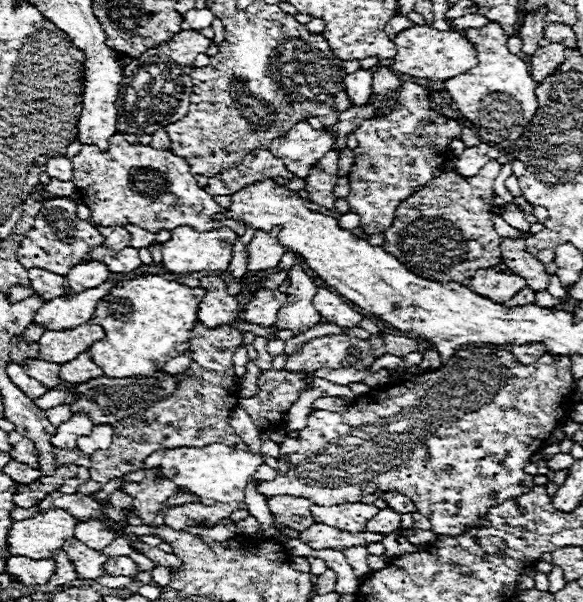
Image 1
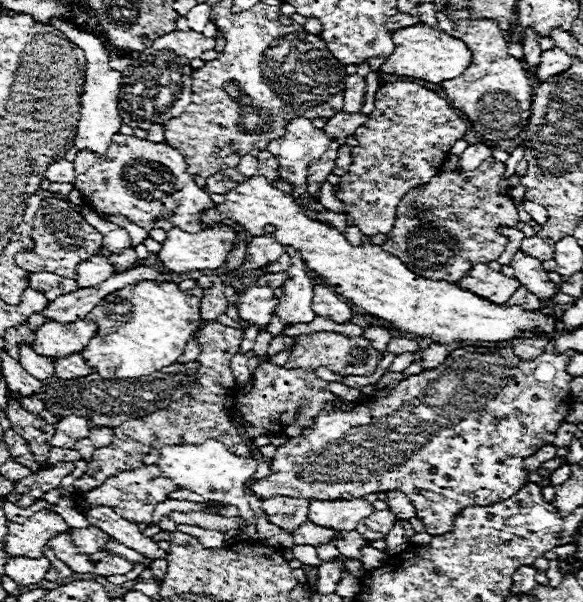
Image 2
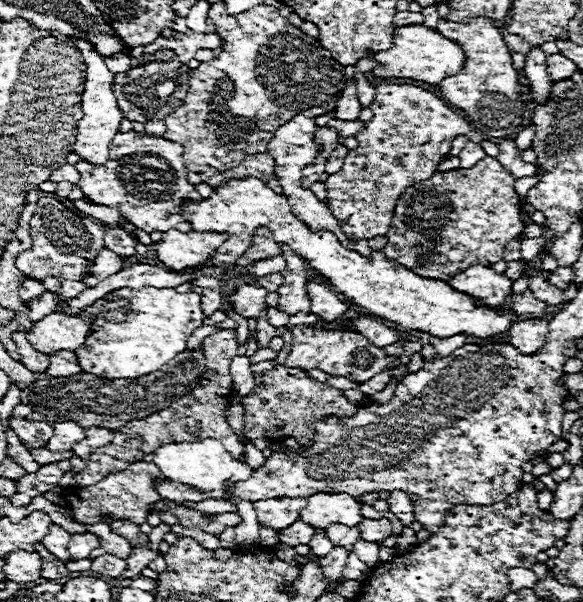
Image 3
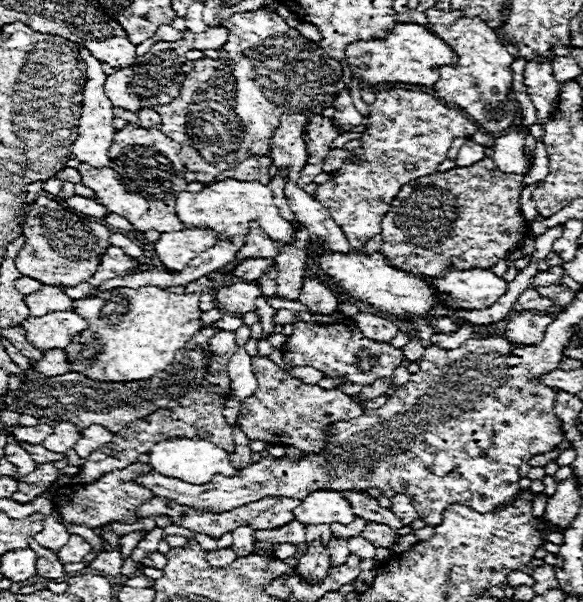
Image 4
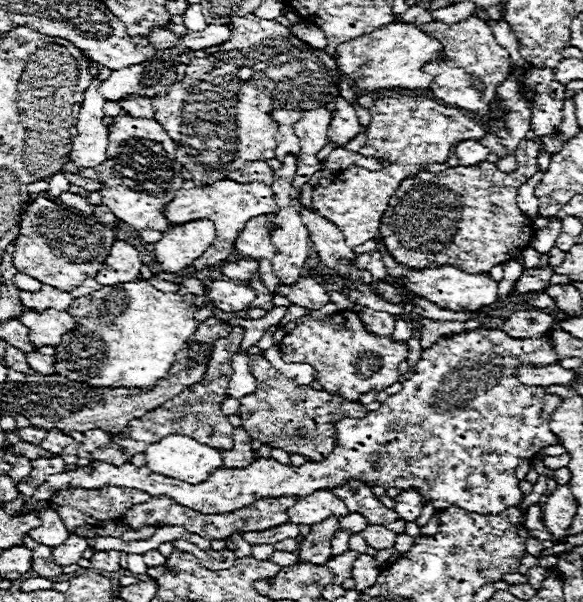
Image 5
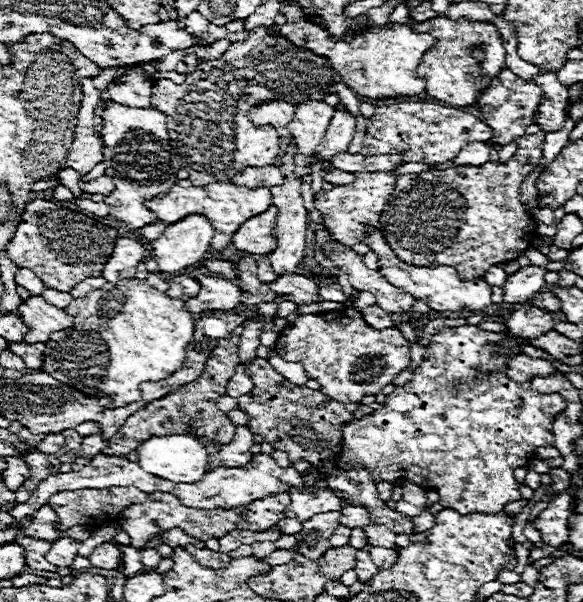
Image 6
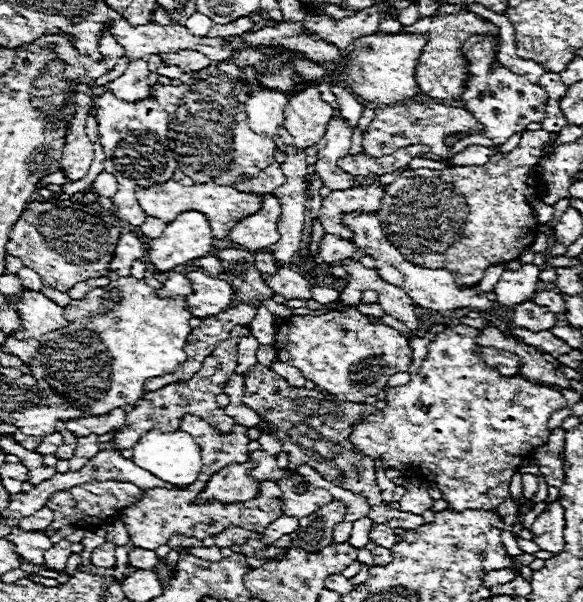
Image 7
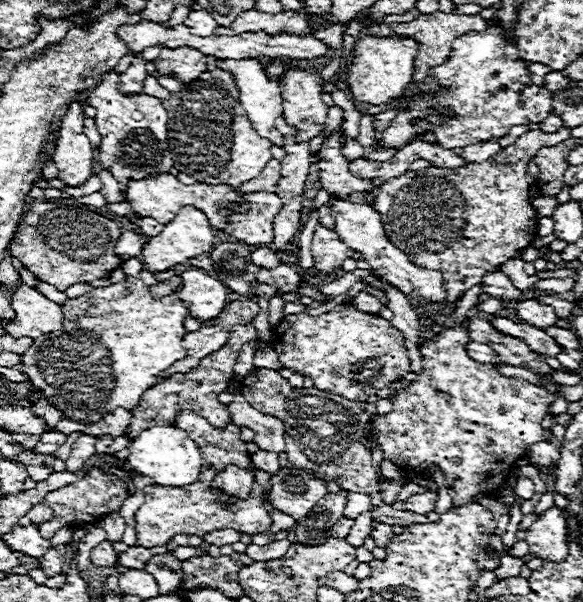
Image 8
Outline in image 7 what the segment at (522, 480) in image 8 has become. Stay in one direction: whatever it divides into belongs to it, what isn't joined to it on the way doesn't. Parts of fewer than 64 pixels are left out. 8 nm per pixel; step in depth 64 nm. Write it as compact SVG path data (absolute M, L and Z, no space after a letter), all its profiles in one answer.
M524 474L522 476L522 494L524 496L528 496L528 498L532 498L534 496L534 492L536 492L536 488L538 488L538 476L534 476L534 474Z

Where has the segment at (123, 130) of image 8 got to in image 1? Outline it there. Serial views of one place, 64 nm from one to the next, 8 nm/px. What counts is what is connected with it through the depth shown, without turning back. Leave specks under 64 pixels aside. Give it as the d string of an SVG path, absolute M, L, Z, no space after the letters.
M122 134L112 136L108 150L104 152L92 144L84 144L72 158L72 164L72 182L78 186L82 202L90 208L92 224L134 224L148 232L172 230L176 226L212 230L212 224L216 224L214 214L226 212L226 208L216 204L216 200L198 186L184 158L174 156L170 150L154 150L144 144L128 144Z

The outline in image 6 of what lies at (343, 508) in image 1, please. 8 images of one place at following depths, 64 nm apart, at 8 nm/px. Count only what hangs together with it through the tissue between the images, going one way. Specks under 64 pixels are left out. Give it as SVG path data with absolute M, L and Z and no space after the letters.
M292 488L290 492L292 504L286 508L286 516L294 518L298 522L310 520L316 514L324 514L324 512L332 512L332 510L342 510L342 500L332 494L330 490L324 488L310 488L306 492L298 492L296 488Z

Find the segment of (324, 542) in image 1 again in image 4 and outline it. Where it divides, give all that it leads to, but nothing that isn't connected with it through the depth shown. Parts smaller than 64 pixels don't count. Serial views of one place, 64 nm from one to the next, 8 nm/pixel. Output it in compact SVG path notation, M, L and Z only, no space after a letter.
M292 520L292 524L286 524L284 528L276 530L256 530L258 542L270 542L270 544L304 544L306 542L306 526L298 520Z

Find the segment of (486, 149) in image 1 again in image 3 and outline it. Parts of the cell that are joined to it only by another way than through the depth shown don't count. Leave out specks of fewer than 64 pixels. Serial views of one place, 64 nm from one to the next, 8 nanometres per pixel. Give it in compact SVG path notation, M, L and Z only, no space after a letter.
M468 142L466 148L460 152L460 168L472 168L478 160L482 160L486 156L486 152L476 144L476 142Z

